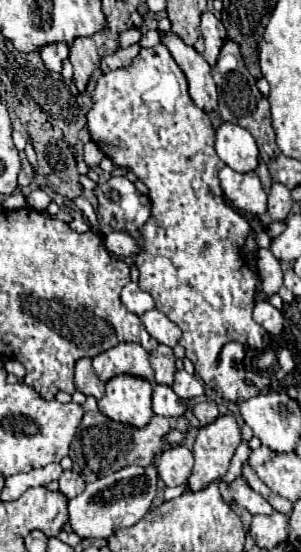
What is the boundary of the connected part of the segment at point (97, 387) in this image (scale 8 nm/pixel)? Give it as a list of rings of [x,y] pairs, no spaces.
[[[81,358],[75,364],[75,386],[85,396],[95,396],[97,400],[103,398],[103,394],[105,394],[105,382],[101,378],[97,378],[97,374],[93,372],[93,366],[91,366],[89,358]]]

